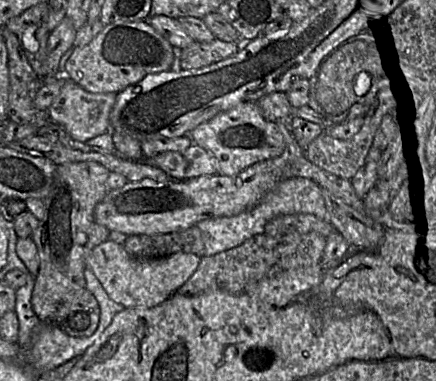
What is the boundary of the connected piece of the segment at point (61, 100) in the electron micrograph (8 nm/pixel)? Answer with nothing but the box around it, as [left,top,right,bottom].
[46,79,117,142]

